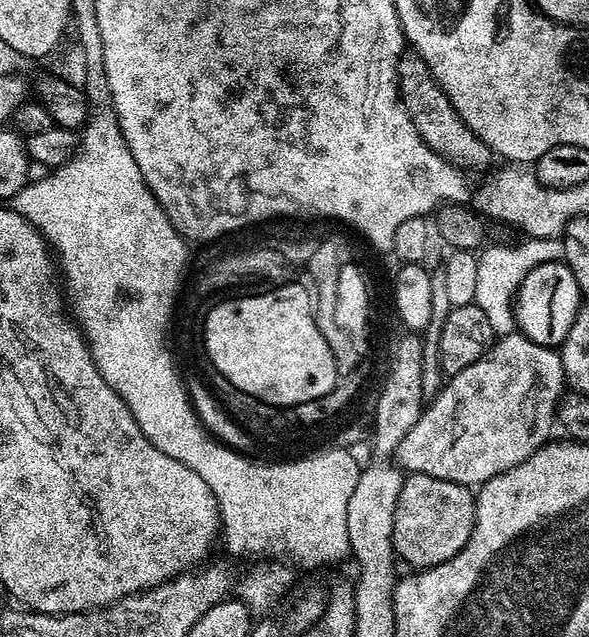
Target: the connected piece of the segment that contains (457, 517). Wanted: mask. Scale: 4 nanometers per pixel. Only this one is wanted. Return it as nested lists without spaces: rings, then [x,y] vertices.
[[[409,474],[401,485],[399,502],[395,504],[394,555],[409,568],[428,568],[451,560],[471,536],[476,507],[475,494],[470,487],[426,474]]]

